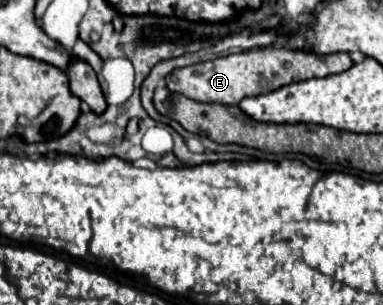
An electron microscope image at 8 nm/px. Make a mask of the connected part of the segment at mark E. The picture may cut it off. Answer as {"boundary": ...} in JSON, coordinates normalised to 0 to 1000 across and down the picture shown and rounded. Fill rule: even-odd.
{"boundary":[[[689,154],[689,161],[668,161],[668,167],[632,167],[616,180],[590,180],[590,187],[554,193],[554,200],[454,226],[428,266],[444,298],[470,305],[470,311],[522,331],[522,338],[621,344],[637,318],[705,305],[762,266],[856,252],[872,239],[893,239],[914,220],[919,220],[919,193],[909,187],[909,174],[820,180],[820,174],[768,167],[768,161],[747,161],[747,154]]]}

